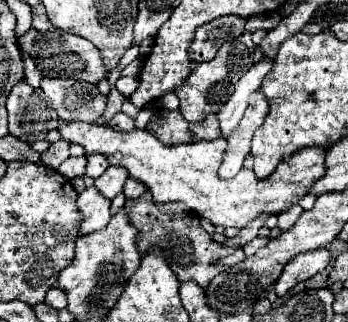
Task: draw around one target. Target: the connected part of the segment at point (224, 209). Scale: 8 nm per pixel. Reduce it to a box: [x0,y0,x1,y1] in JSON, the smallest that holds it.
[58,123,326,227]

